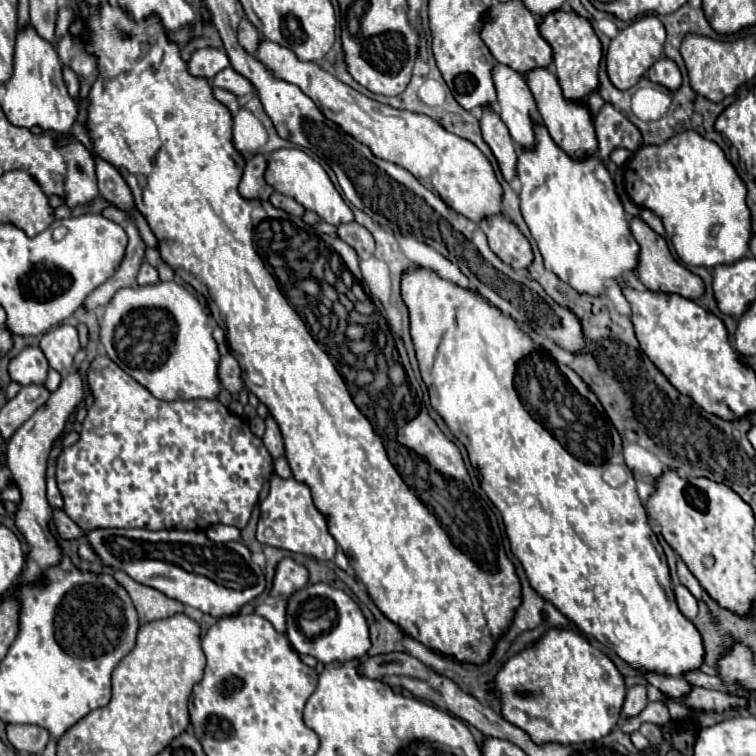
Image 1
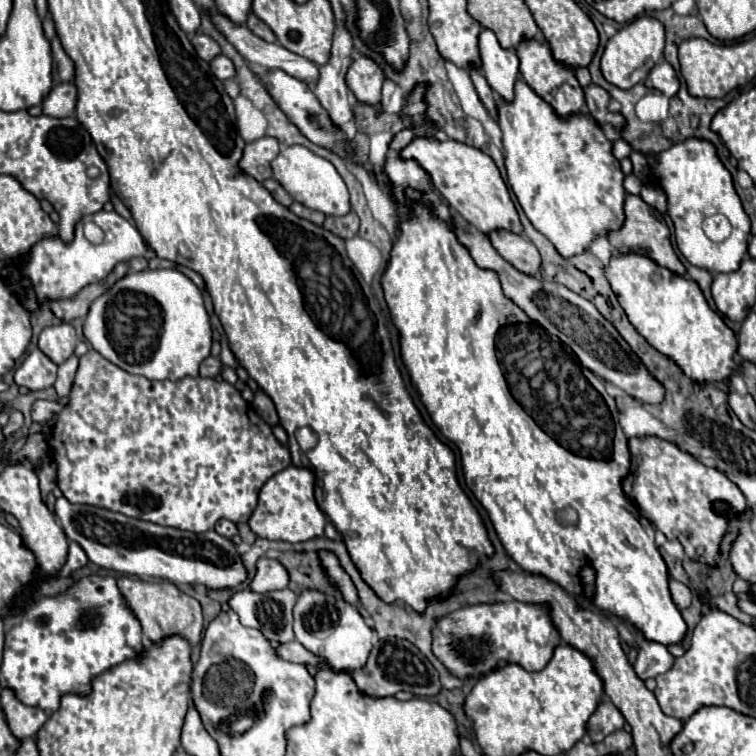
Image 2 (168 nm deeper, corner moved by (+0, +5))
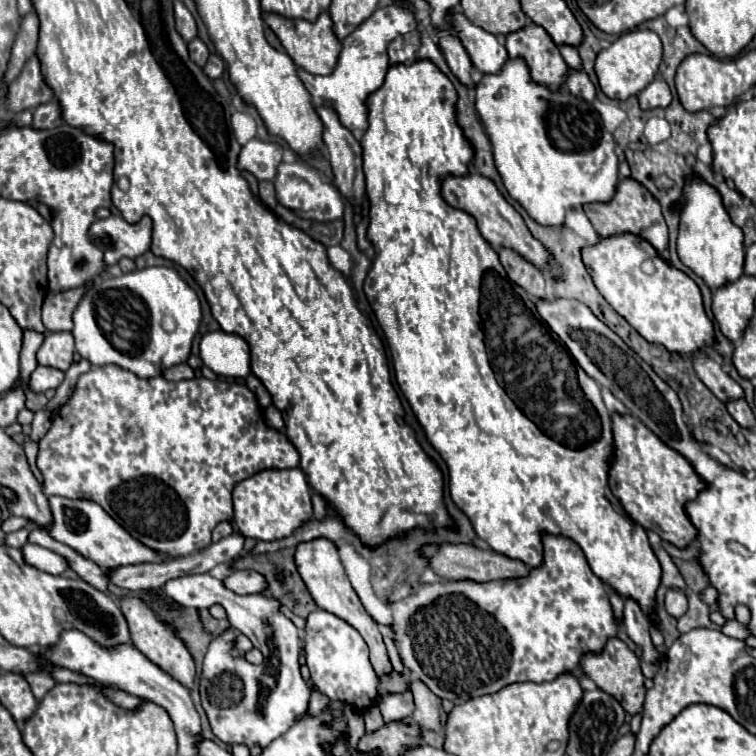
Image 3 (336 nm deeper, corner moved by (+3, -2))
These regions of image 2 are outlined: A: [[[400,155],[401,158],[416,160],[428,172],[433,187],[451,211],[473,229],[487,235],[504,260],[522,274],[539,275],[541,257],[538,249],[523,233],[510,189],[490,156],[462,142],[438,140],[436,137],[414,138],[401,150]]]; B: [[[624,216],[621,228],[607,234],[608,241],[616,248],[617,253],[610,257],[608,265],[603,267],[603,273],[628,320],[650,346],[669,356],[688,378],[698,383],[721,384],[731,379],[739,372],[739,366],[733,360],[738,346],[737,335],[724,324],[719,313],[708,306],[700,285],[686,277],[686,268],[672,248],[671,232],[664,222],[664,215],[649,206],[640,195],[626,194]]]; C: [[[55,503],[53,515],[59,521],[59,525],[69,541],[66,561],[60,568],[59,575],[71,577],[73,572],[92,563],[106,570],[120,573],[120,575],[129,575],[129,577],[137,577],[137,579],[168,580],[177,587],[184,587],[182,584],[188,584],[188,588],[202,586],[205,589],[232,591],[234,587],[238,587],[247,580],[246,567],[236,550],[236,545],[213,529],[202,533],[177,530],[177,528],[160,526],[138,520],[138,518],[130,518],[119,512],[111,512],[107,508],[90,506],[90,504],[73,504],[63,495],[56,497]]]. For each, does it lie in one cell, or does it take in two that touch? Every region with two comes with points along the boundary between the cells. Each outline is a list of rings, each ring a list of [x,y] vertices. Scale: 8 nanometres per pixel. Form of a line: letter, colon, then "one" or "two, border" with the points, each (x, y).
A: two, border (523, 234), (514, 233), (507, 229), (493, 229), (487, 235)
B: two, border (617, 251), (644, 253), (660, 265), (685, 275)
C: two, border (69, 541), (71, 539), (82, 548), (89, 562)

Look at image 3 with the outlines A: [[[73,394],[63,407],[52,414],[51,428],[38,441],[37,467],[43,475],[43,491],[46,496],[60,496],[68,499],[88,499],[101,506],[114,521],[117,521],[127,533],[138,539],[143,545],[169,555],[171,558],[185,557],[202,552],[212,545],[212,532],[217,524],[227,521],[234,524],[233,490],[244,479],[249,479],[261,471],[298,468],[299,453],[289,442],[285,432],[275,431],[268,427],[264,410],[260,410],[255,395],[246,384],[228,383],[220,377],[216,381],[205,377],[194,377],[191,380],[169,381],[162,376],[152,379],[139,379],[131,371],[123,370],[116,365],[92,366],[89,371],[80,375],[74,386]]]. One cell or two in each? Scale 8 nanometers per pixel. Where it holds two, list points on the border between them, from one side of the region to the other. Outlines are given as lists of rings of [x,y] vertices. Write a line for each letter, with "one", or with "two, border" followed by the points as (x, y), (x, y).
A: one

